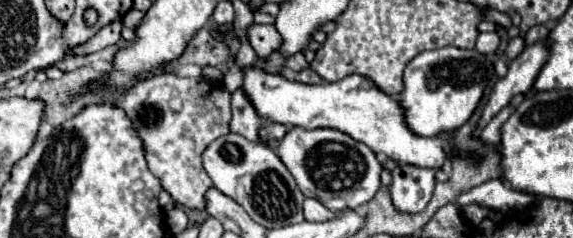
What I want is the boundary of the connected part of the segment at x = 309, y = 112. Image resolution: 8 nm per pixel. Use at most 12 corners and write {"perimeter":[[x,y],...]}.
{"perimeter":[[255,65],[243,93],[285,127],[329,127],[395,163],[443,167],[443,135],[349,75],[305,85]]}

